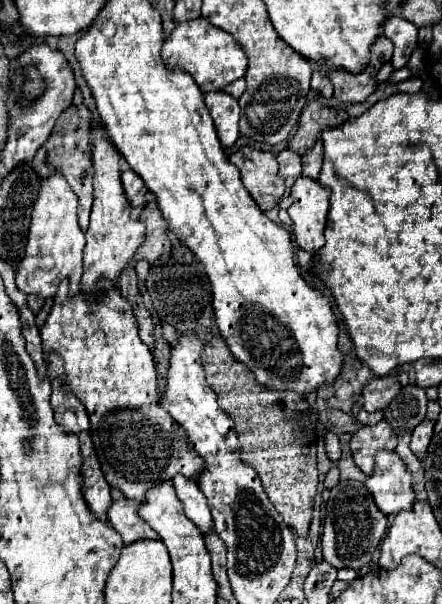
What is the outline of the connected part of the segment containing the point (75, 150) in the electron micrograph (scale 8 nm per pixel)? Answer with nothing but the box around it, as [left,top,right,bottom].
[33,105,93,231]

